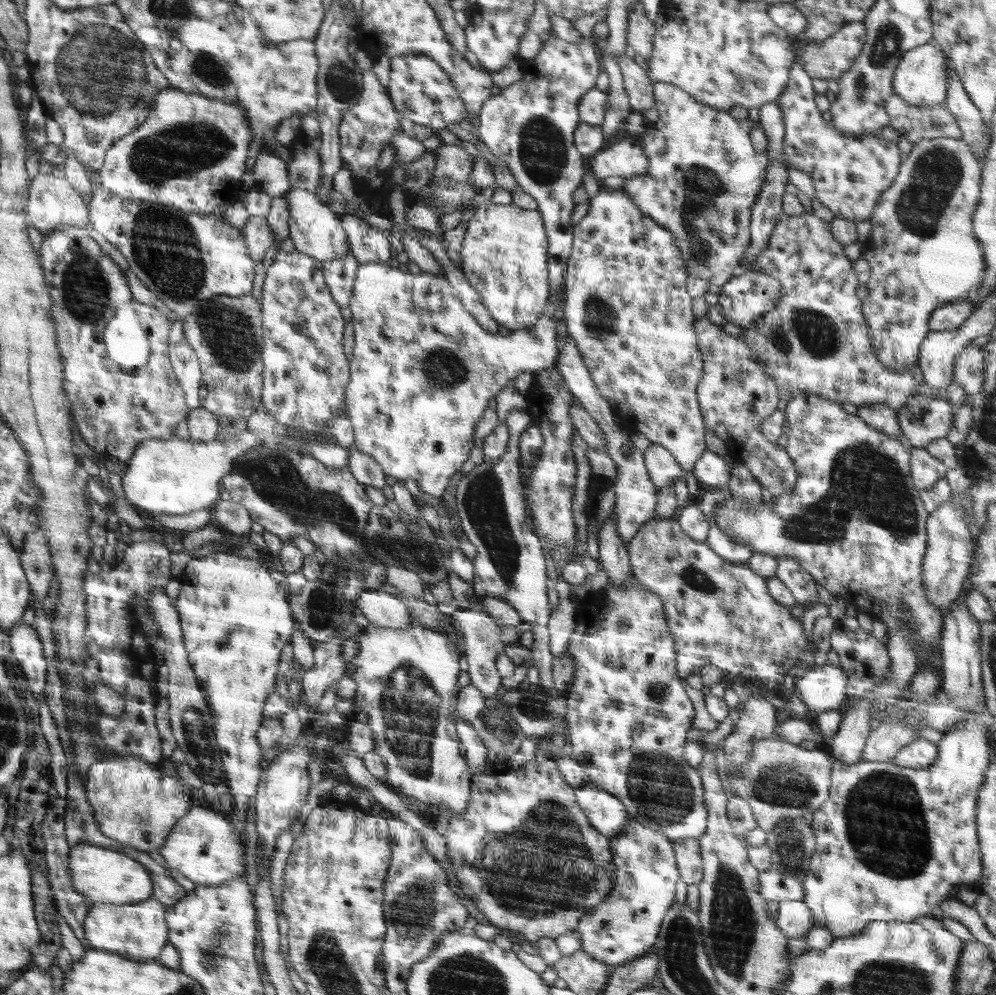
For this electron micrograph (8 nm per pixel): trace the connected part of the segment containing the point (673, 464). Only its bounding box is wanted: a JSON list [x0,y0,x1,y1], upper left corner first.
[643,443,687,490]

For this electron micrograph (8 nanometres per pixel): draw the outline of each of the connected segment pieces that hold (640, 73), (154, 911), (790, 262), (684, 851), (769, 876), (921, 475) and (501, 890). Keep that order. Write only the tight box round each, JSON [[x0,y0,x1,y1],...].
[[617,55,655,112],[83,897,169,962],[742,214,923,443],[672,838,702,884],[759,868,804,901],[910,448,947,490],[433,756,615,945]]

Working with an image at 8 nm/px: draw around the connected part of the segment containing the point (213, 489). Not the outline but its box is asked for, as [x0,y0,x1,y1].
[122,428,265,514]

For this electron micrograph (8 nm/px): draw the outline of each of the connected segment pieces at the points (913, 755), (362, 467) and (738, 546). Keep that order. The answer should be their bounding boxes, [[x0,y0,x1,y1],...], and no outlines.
[[891,737,938,770],[347,444,386,490],[705,524,754,564]]

